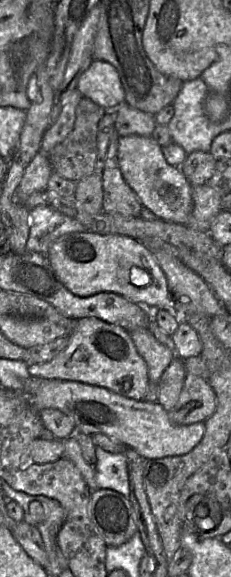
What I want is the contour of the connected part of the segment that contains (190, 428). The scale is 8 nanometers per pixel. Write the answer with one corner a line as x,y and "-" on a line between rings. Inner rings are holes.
49,380
31,394
28,400
35,411
58,409
73,419
77,431
90,436
105,434
134,449
145,459
187,454
205,433
205,422
173,424
168,412
158,402
130,399
106,388
80,382

